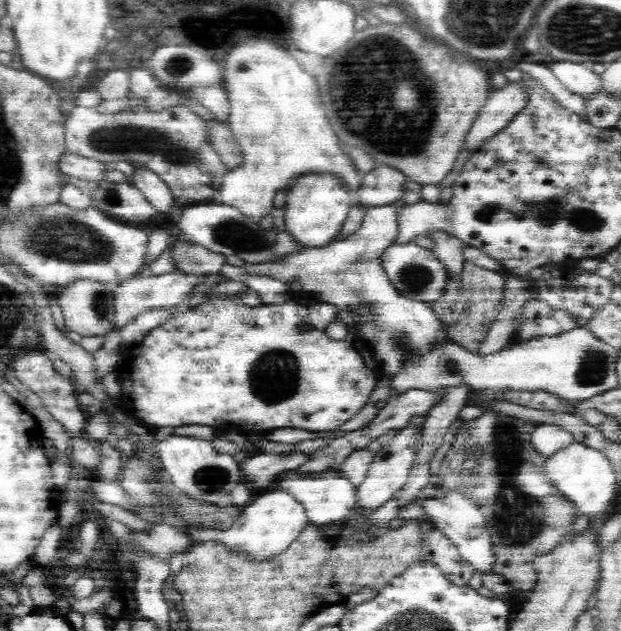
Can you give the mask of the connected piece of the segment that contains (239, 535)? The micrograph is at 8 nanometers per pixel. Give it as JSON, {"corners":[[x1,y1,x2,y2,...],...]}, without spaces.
{"corners":[[274,485,268,489,258,491,253,496,252,500,244,506,242,514,240,514,240,518,236,520,234,526,230,526,226,530,206,527,200,527,199,529,188,528,185,535,195,540,196,543,218,541,226,545,227,548,234,550,235,554,239,556,252,554,260,562,260,560,266,560,268,556,284,554,292,541,296,540,308,525,304,505,290,495,288,491]]}

